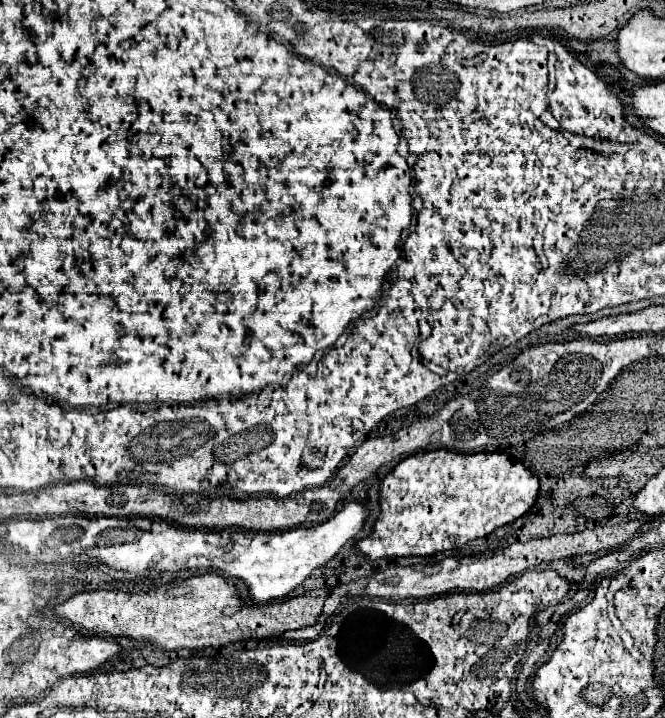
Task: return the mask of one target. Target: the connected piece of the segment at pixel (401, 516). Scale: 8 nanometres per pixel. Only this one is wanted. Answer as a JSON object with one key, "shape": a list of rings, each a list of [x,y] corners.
{"shape":[[[439,448],[439,450],[431,450],[431,452],[421,452],[421,454],[413,454],[409,458],[405,458],[403,462],[399,462],[395,466],[395,470],[383,480],[381,484],[381,514],[379,514],[379,520],[371,532],[369,538],[363,538],[357,542],[357,548],[367,554],[371,560],[377,560],[377,558],[395,558],[395,556],[431,556],[435,552],[441,552],[441,550],[453,550],[453,548],[461,548],[463,544],[471,542],[471,540],[477,540],[477,538],[483,538],[487,534],[491,534],[493,530],[497,530],[499,526],[505,526],[509,522],[515,522],[517,518],[521,518],[537,500],[539,496],[539,478],[535,474],[531,474],[523,462],[511,458],[509,454],[505,452],[477,452],[477,454],[457,454],[457,452],[451,452],[451,450],[445,450],[445,448]]]}

